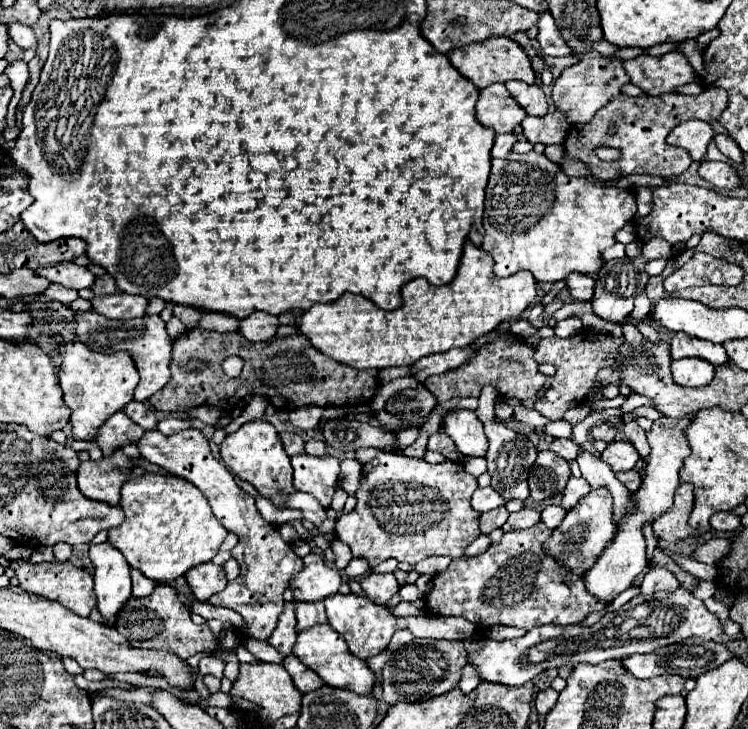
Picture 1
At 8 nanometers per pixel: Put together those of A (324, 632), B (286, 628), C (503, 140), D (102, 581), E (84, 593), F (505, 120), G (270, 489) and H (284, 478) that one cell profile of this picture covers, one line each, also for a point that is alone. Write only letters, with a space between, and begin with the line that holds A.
A
B
C
D
E
F
G H

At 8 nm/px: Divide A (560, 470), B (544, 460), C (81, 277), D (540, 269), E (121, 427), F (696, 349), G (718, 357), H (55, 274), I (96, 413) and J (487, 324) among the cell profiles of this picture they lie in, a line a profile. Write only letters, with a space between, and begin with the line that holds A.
A B
C H
D
E
F G
I
J

